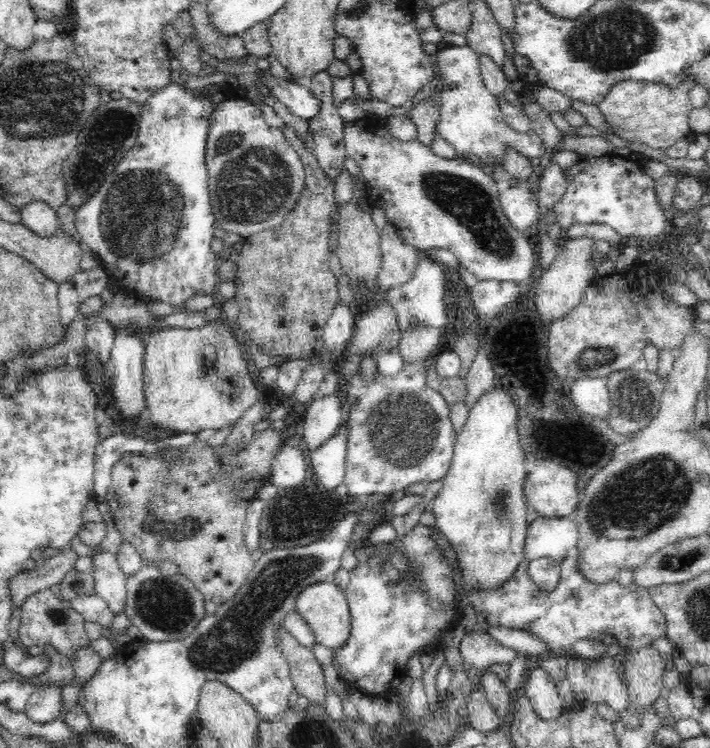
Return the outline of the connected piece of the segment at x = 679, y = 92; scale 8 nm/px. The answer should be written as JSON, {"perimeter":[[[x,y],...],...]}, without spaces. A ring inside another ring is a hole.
{"perimeter":[[[686,81],[678,88],[668,88],[658,83],[622,82],[608,96],[604,96],[596,108],[620,138],[666,150],[676,141],[693,134],[688,127],[688,114],[693,108],[689,99],[691,87]]]}

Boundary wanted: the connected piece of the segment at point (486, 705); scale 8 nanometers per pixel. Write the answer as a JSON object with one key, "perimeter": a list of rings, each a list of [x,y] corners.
{"perimeter":[[[484,690],[472,691],[467,696],[467,712],[469,724],[471,728],[478,732],[490,732],[496,729],[502,729],[500,726],[500,717],[496,715],[496,711]]]}

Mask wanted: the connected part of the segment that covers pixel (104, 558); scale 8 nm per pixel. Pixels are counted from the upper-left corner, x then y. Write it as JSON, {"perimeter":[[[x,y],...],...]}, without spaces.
{"perimeter":[[[98,545],[91,557],[95,594],[107,602],[113,613],[124,614],[127,576],[120,568],[117,556],[103,550],[99,551]]]}

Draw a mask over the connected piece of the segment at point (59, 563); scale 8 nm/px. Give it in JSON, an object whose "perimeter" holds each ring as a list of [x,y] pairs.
{"perimeter":[[[68,547],[66,550],[59,550],[51,558],[42,559],[40,566],[33,566],[30,570],[23,570],[14,576],[9,582],[13,608],[21,608],[27,596],[60,584],[66,573],[74,569],[74,562],[78,557],[76,551]]]}

